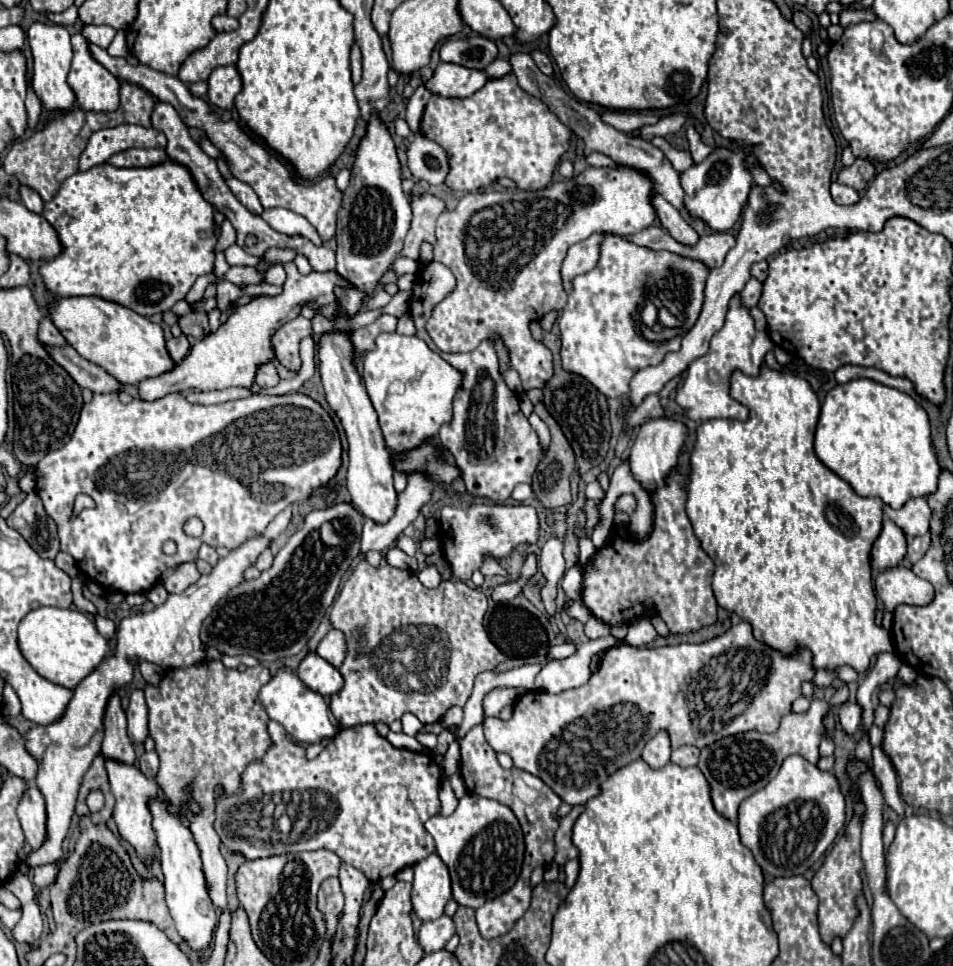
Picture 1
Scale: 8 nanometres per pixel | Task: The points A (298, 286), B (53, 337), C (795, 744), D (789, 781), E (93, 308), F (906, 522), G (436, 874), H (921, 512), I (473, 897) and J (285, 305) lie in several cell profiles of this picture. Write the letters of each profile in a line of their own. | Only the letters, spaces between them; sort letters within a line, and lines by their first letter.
A J
B
C
D
E
F H
G
I

